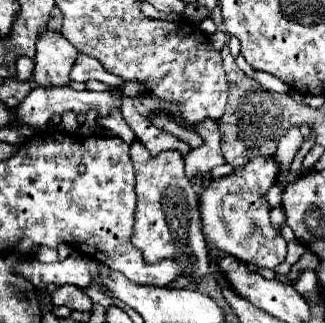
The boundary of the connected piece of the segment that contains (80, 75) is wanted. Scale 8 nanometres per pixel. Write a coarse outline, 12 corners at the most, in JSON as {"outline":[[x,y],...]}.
{"outline":[[79,54],[69,76],[75,82],[99,80],[115,88],[121,78],[105,72],[99,60]]}

